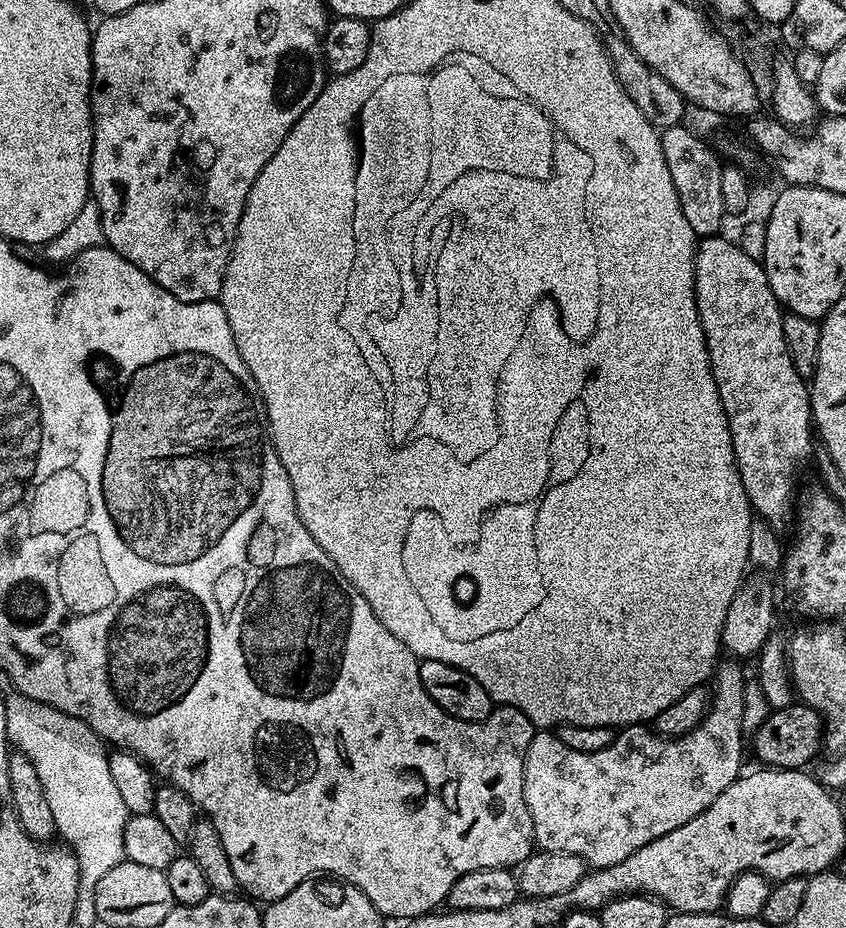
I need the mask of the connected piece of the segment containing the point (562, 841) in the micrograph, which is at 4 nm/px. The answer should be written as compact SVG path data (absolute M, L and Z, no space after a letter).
M735 659L726 660L715 669L716 693L711 693L710 707L700 724L683 736L669 738L644 724L629 724L615 733L608 746L584 753L566 746L555 731L537 731L526 750L524 763L524 797L530 810L535 843L546 852L574 854L593 869L605 868L618 866L622 858L630 858L630 854L634 854L634 850L642 850L646 842L654 842L654 838L662 838L662 834L678 830L678 826L690 822L690 818L698 818L698 814L702 814L702 810L706 810L706 806L710 806L726 786L742 775L746 678Z

